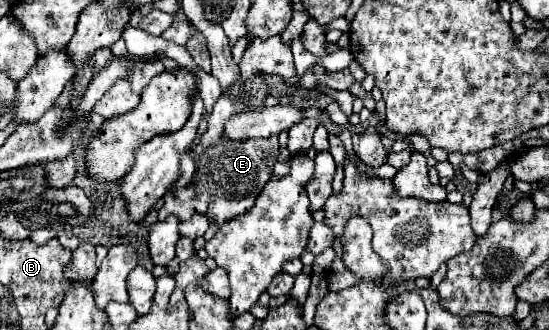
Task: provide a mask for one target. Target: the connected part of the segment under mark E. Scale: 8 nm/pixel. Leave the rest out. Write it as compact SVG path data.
M278 136L252 138L252 140L228 140L220 148L212 148L204 160L200 160L200 188L192 188L192 182L184 188L174 188L164 194L164 210L178 216L180 220L192 218L194 206L198 212L212 216L214 222L222 224L238 214L252 208L256 196L272 176L272 166L278 160Z

